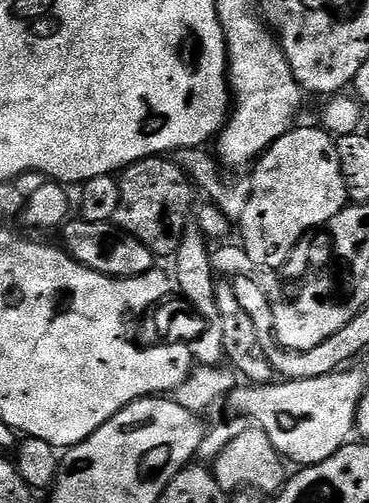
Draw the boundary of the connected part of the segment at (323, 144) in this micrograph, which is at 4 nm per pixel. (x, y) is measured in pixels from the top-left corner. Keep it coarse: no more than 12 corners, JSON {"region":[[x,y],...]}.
{"region":[[296,125],[259,156],[237,220],[256,269],[349,203],[336,136]]}

